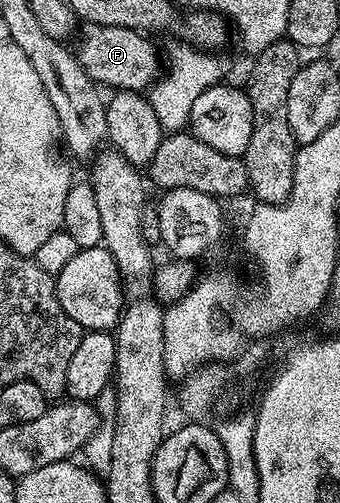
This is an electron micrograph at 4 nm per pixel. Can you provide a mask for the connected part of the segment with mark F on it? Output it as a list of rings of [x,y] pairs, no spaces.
[[[85,23],[80,28],[79,39],[80,35],[81,44],[75,47],[77,61],[102,88],[141,93],[157,82],[157,51],[148,34],[123,25]]]

